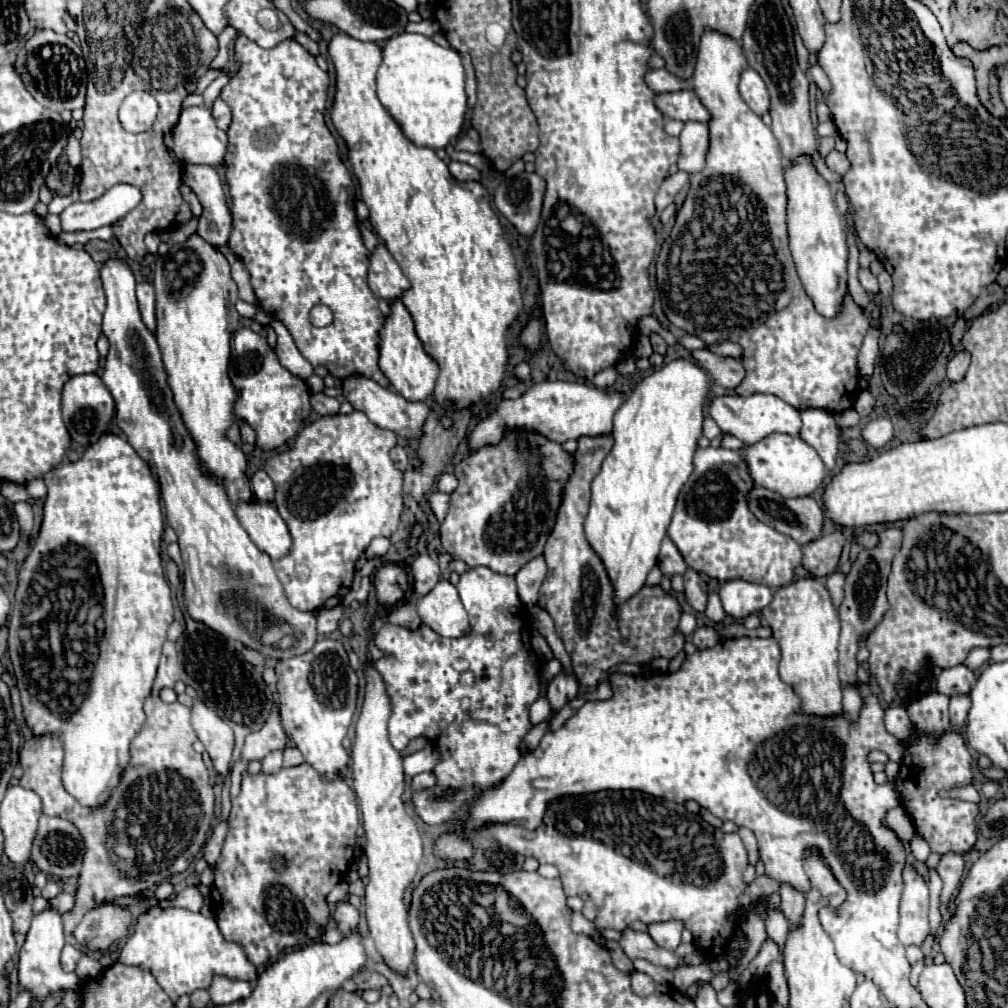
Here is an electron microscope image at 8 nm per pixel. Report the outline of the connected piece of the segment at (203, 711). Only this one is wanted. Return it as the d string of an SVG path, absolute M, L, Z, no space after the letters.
M201 701L195 703L191 709L191 723L199 741L205 745L205 751L213 761L215 773L225 779L231 769L231 753L235 745L231 727L225 725L225 721L219 719L215 711L211 711Z

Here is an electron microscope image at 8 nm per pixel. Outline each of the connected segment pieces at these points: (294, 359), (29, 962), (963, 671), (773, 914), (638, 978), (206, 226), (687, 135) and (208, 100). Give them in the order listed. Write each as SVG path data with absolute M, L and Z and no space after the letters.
M273 319L271 321L271 327L273 327L273 331L277 333L277 345L275 345L275 353L277 353L277 357L279 357L279 361L281 361L281 365L289 371L289 373L293 373L295 377L299 377L299 379L309 379L311 375L313 375L313 365L311 363L305 363L305 359L303 359L303 355L299 353L299 349L297 349L297 345L295 345L295 341L293 341L293 337L291 337L291 333L285 329L285 325L281 323L281 321L277 321L277 319Z
M49 907L39 913L37 917L33 917L31 929L27 933L25 945L21 947L19 953L19 962L17 965L18 980L21 987L25 991L31 993L31 997L35 1001L45 1001L47 995L51 993L59 993L59 991L69 991L69 989L79 989L83 979L77 977L75 973L65 973L59 965L59 955L61 949L65 945L65 937L63 937L63 921L61 921L61 913L51 911Z
M957 665L951 669L943 669L937 677L937 693L947 697L967 695L975 683L975 673L967 665Z
M777 909L777 911L769 911L765 925L767 925L767 933L769 933L771 941L777 943L779 953L783 955L783 947L785 947L787 933L789 933L789 923L787 923L787 919L783 919L783 913L781 913L779 909Z
M639 971L631 975L631 985L633 985L633 991L635 991L637 995L641 995L641 997L651 995L651 993L655 991L653 979L651 979L649 975L645 975L645 973L639 973Z
M185 165L183 183L187 183L197 193L203 205L197 233L207 243L215 247L225 247L233 231L233 217L227 207L217 171L207 165Z
M687 121L681 131L681 157L677 161L679 169L687 173L697 173L705 167L705 155L709 151L709 127L705 123Z
M223 73L221 77L217 77L217 79L203 91L203 107L205 107L205 109L211 111L213 101L219 97L219 93L221 93L221 89L227 85L227 81L229 81L229 77Z

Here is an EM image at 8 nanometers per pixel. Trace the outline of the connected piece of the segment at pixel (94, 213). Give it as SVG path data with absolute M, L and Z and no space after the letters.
M119 183L95 201L89 203L77 201L69 205L59 217L63 231L91 231L103 225L117 223L139 203L141 203L139 187L133 187L129 183Z

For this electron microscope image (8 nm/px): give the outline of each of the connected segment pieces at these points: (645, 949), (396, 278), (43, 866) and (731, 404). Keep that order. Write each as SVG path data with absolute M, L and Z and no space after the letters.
M623 931L623 937L619 941L619 945L623 947L623 951L627 953L627 957L631 959L647 959L659 967L665 967L669 971L675 971L681 965L687 965L683 961L683 957L677 957L673 951L667 951L663 947L659 947L649 933L639 933L639 931Z
M379 245L371 255L369 287L379 299L385 299L387 303L393 303L411 287L409 279L403 275L385 245Z
M41 815L39 831L37 831L37 837L33 841L31 859L47 875L77 877L79 869L81 869L81 861L83 861L83 839L81 839L77 827L71 821L67 821L67 819Z
M723 395L715 397L709 405L709 415L717 421L723 433L739 437L745 445L753 445L771 433L787 433L787 435L799 435L801 431L801 417L799 409L791 407L777 395Z

